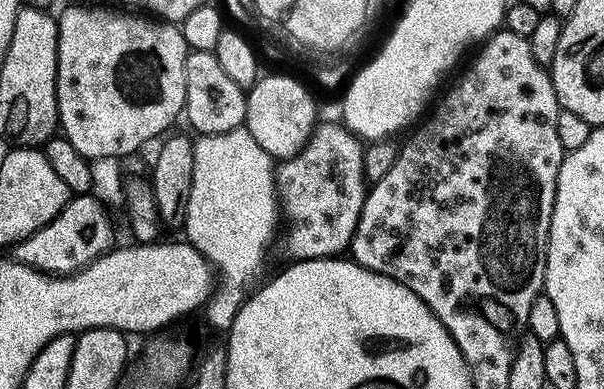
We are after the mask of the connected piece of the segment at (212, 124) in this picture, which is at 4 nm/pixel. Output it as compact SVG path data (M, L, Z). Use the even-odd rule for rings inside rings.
M197 49L189 52L188 58L186 59L186 99L184 100L184 111L183 116L188 117L188 121L197 130L197 134L209 137L210 135L222 135L226 131L234 131L235 129L241 128L244 125L244 116L246 115L246 103L248 102L245 90L238 87L238 83L234 83L234 79L230 79L230 75L226 75L226 71L222 67L222 63L218 63L215 52L207 53L206 51L198 51Z

